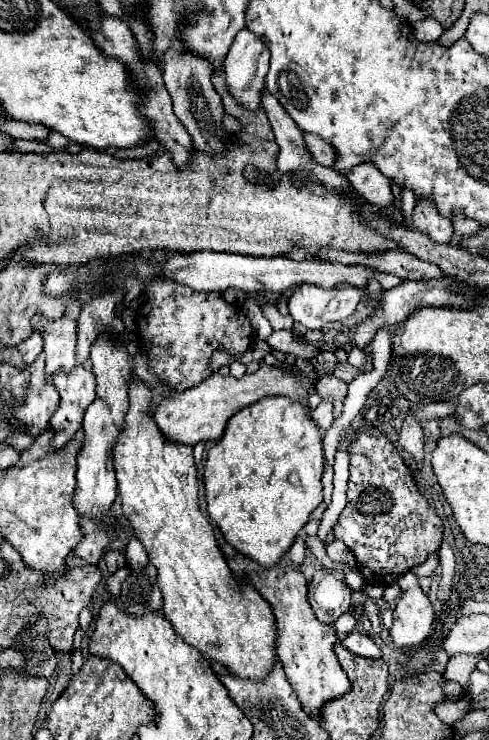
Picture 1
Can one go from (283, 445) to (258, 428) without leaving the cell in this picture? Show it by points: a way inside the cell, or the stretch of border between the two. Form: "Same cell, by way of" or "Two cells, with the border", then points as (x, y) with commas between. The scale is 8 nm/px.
Same cell, by way of (272, 436)

